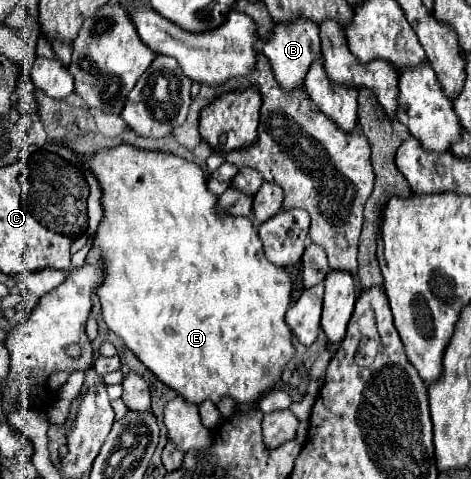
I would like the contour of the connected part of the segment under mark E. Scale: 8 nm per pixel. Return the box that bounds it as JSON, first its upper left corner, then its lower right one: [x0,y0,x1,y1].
[85,146,295,404]

